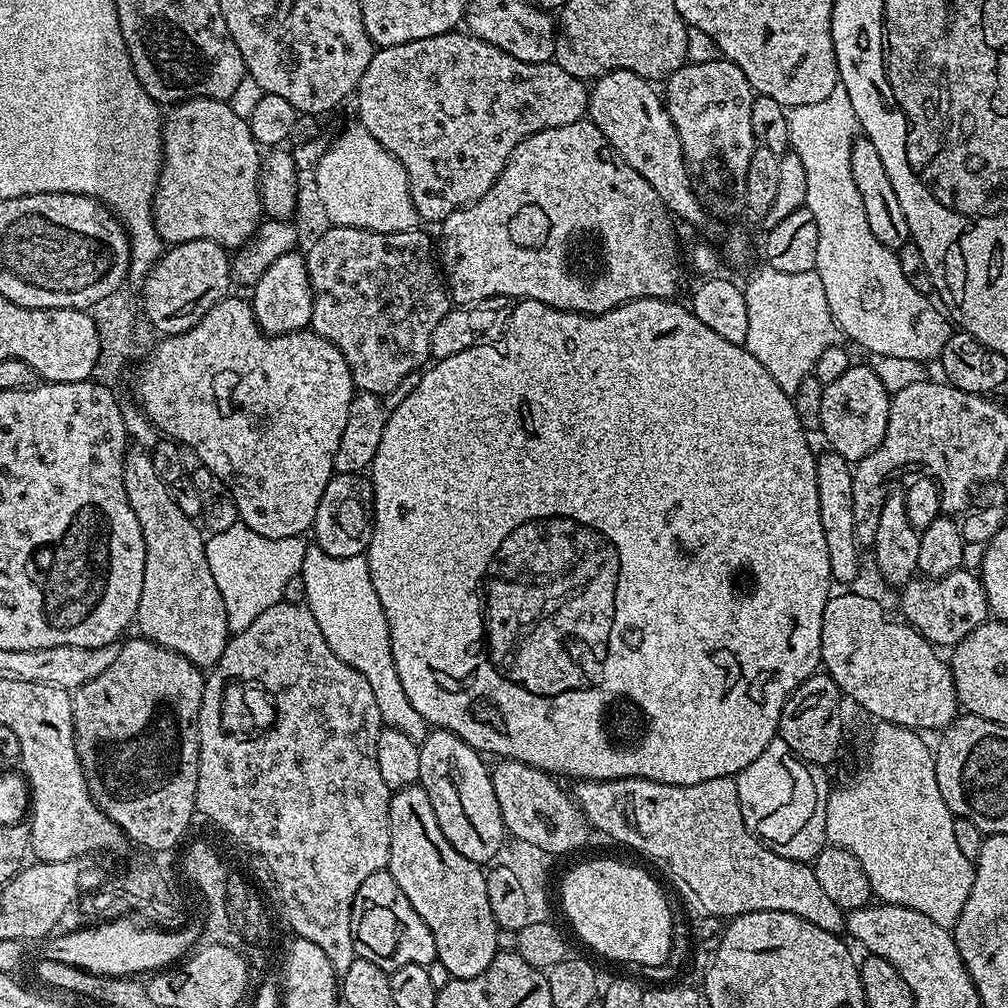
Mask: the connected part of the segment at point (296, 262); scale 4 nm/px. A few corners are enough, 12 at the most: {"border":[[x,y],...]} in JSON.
{"border":[[282,254],[251,289],[258,326],[291,337],[312,322],[308,261]]}

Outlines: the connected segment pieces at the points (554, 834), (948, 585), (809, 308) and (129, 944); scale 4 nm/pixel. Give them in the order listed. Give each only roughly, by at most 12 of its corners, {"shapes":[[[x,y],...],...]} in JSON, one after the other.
{"shapes":[[[501,759],[491,778],[511,839],[555,858],[590,825],[555,775]],[[961,566],[911,585],[903,615],[951,649],[989,619],[986,590]],[[815,269],[744,286],[745,348],[794,396],[842,333]],[[129,919],[55,935],[43,959],[92,975],[138,976],[177,963],[202,937]]]}

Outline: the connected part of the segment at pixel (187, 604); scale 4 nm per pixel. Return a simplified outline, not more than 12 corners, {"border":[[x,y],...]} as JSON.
{"border":[[151,455],[122,482],[146,570],[135,627],[201,670],[222,658],[226,602],[205,533]]}

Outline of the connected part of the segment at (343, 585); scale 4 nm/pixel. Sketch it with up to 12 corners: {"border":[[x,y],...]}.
{"border":[[308,546],[326,646],[370,682],[381,725],[424,741],[364,556]]}

